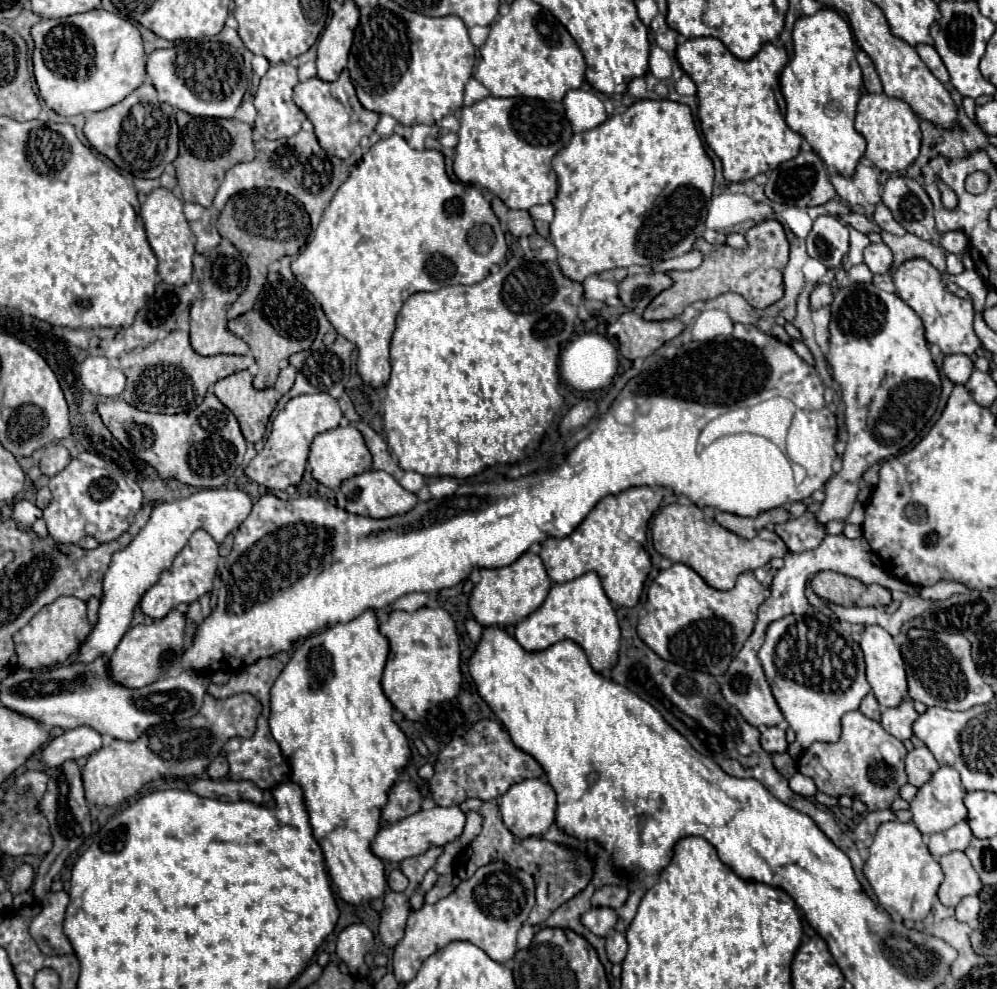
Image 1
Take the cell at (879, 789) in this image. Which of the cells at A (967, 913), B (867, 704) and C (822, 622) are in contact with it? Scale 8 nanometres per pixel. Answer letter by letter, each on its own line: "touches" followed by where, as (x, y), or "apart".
A: apart
B: touches (867, 716)
C: touches (829, 742)

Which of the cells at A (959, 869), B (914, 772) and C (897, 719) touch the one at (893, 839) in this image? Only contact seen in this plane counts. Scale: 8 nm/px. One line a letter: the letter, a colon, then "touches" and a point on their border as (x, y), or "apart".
A: touches (942, 872)
B: apart
C: apart

